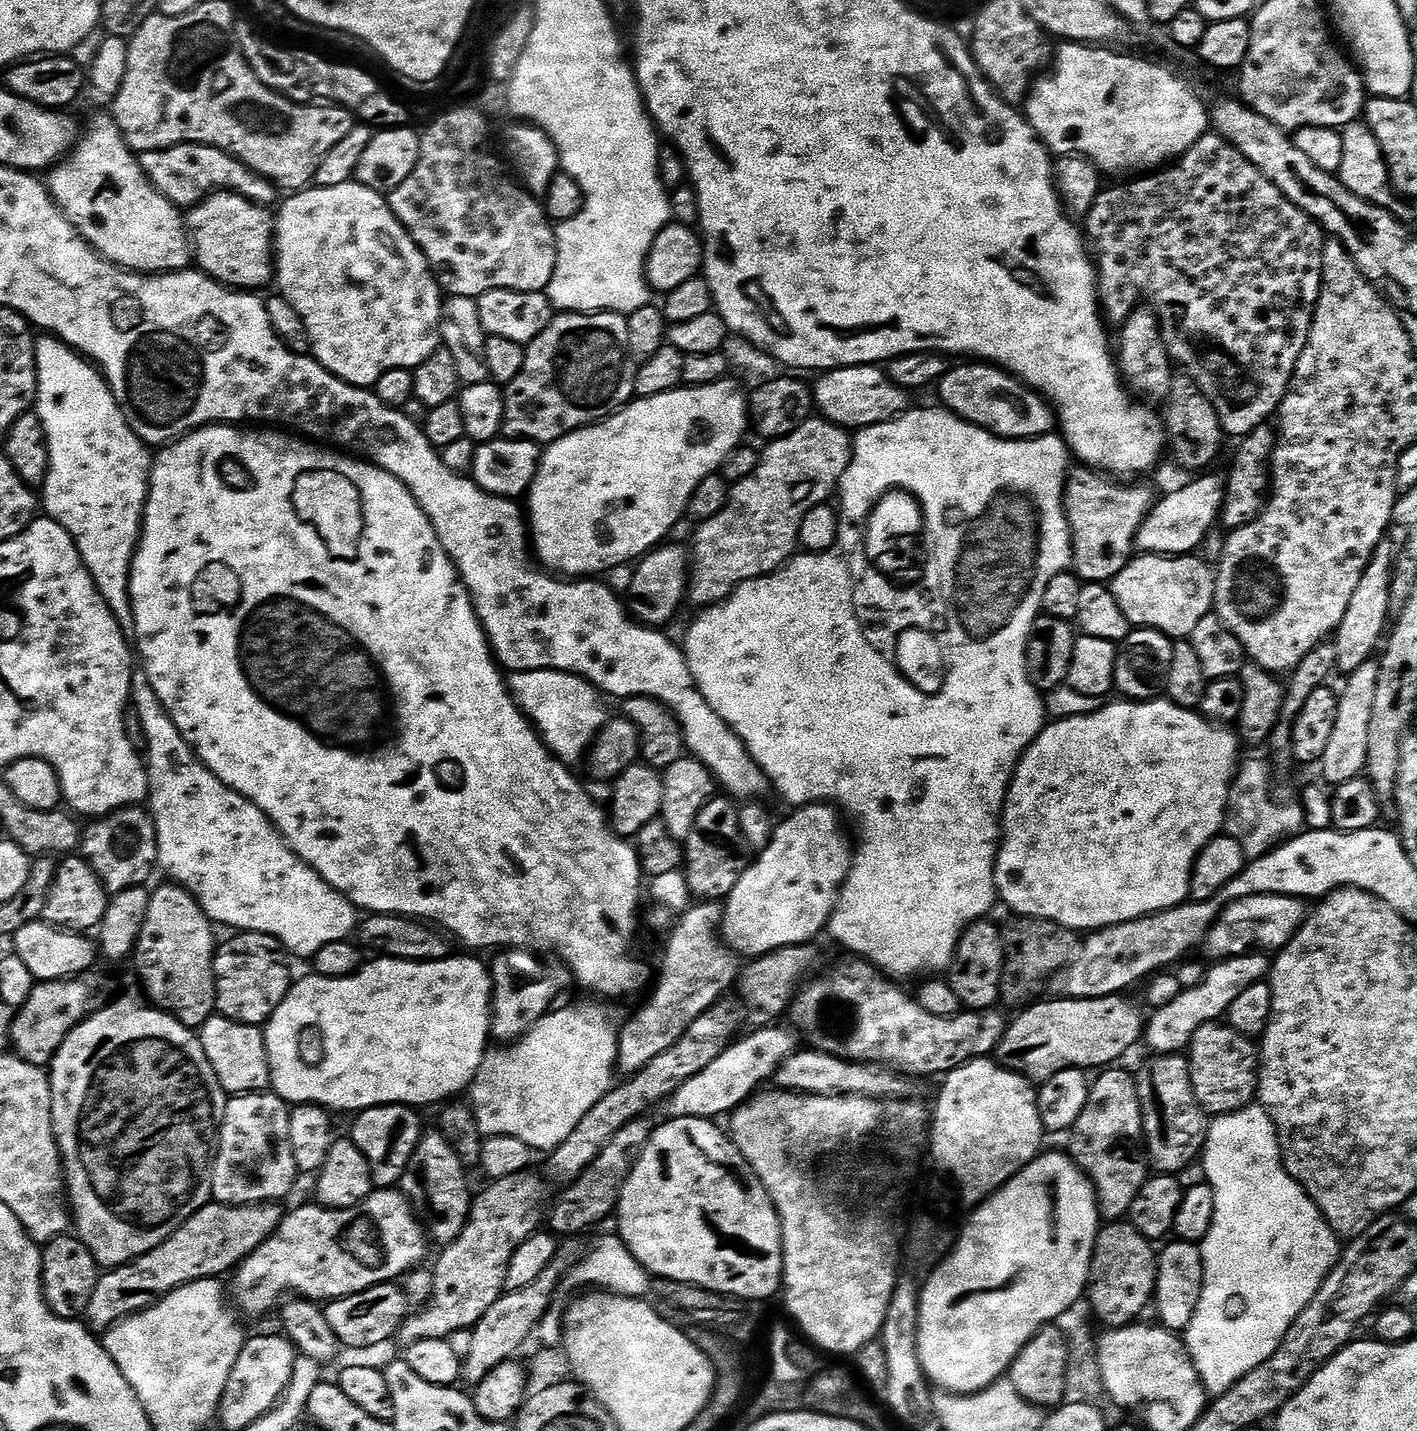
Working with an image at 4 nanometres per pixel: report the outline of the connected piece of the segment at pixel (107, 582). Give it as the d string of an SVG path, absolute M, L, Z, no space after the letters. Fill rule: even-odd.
M51 334L41 335L36 340L34 411L42 422L48 447L48 473L42 485L43 515L61 524L70 538L74 538L78 554L118 626L125 634L135 633L128 572L132 569L132 556L140 542L140 529L144 523L144 504L148 501L148 475L153 453L149 445L138 439L134 430L130 430L103 375L79 352Z

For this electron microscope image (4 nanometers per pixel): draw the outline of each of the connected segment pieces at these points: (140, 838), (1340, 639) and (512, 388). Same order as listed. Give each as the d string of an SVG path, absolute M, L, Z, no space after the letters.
M140 806L123 808L117 812L111 812L108 816L93 819L89 824L92 825L83 829L78 852L94 870L94 874L98 874L104 889L109 894L115 894L122 890L147 885L149 883L147 880L152 876L152 867L155 869L158 864L158 838L156 837L156 827L151 815Z
M1381 542L1374 550L1366 570L1362 570L1362 578L1350 597L1350 606L1334 633L1336 667L1341 673L1347 674L1358 670L1358 666L1366 666L1366 662L1377 655L1389 631L1390 611L1393 609L1389 601L1393 559L1391 543Z
M561 312L553 315L552 321L534 338L524 349L524 361L522 370L518 370L518 378L510 382L503 389L504 393L504 426L503 435L509 440L532 440L541 446L551 446L563 438L576 433L579 428L599 425L607 421L613 414L621 411L624 405L633 399L636 391L636 373L634 371L634 361L628 354L626 346L626 322L627 315L619 312Z

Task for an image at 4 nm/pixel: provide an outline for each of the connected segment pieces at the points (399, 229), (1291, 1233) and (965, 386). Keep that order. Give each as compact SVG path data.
M349 182L342 186L330 186L329 188L317 188L309 186L301 191L293 192L287 197L289 200L284 205L279 205L280 213L274 216L274 284L279 295L283 296L294 310L298 310L298 318L306 326L306 334L310 345L311 355L330 374L334 374L340 380L353 384L355 388L371 389L386 374L386 370L395 368L417 368L430 354L434 354L441 347L440 342L440 306L442 293L440 284L436 281L436 275L426 262L422 250L412 240L404 227L394 218L387 199L381 193L370 190L366 186L355 182Z
M1253 1102L1246 1108L1240 1108L1237 1112L1217 1116L1207 1125L1206 1139L1202 1149L1203 1160L1203 1179L1214 1190L1214 1222L1210 1226L1206 1238L1200 1244L1204 1281L1202 1282L1202 1294L1198 1298L1198 1310L1194 1310L1194 1318L1190 1318L1190 1326L1184 1329L1182 1339L1184 1345L1188 1347L1188 1353L1200 1376L1201 1384L1213 1397L1217 1397L1226 1390L1230 1390L1230 1386L1234 1386L1242 1378L1246 1378L1246 1374L1250 1374L1250 1370L1262 1366L1262 1362L1266 1362L1266 1358L1270 1358L1274 1354L1274 1350L1278 1350L1282 1338L1286 1338L1286 1330L1290 1330L1290 1326L1294 1326L1298 1314L1302 1314L1302 1310L1306 1310L1306 1306L1310 1306L1314 1294L1318 1294L1322 1282L1331 1274L1332 1268L1340 1259L1342 1240L1326 1222L1326 1218L1318 1210L1315 1202L1308 1197L1304 1187L1285 1170L1284 1162L1280 1159L1280 1139L1276 1137L1276 1127L1268 1111L1260 1107L1259 1103Z
M960 362L949 367L948 373L938 381L939 403L958 418L986 430L991 436L1001 436L1004 440L1033 440L1036 436L1046 436L1053 431L1054 413L1051 404L1030 388L1025 388L1016 377L1003 372L987 362Z

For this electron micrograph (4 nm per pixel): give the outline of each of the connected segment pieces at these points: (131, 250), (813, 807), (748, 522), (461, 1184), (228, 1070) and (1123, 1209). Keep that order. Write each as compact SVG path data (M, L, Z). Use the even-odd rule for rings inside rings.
M104 114L104 116L96 116L88 124L88 129L83 129L82 135L75 141L74 147L47 173L46 187L48 195L52 197L52 201L59 208L60 213L69 220L76 227L76 233L83 238L88 245L91 246L92 251L96 255L102 257L104 260L109 260L115 264L117 268L123 268L129 272L138 272L141 274L159 274L161 272L179 272L187 269L190 264L190 241L188 238L188 230L186 227L185 217L182 215L181 209L177 208L175 204L165 198L154 185L146 178L146 174L142 170L137 153L133 152L128 147L124 136L116 126L115 120L111 115Z
M805 804L789 812L792 813L781 824L773 827L770 842L754 862L749 863L742 878L738 878L738 886L730 890L728 899L722 904L722 939L741 958L765 956L779 948L815 941L815 936L827 929L840 887L852 869L854 844L850 836L848 841L840 825L841 813L833 805Z
M810 418L798 425L790 434L771 441L768 449L760 452L758 470L750 478L731 485L728 500L718 514L708 521L702 521L695 529L696 537L690 547L690 575L688 577L687 603L697 604L703 610L711 605L727 600L728 595L742 582L757 580L760 576L771 576L777 568L784 567L793 556L797 555L800 542L802 518L810 510L829 499L832 491L840 488L842 474L852 461L853 437L845 429L823 418Z
M439 1130L425 1131L406 1166L398 1188L412 1203L425 1233L437 1245L454 1242L468 1221L472 1209L473 1193L468 1193L468 1176L464 1163L454 1154L454 1148Z
M213 1014L198 1030L200 1045L212 1067L215 1083L232 1096L245 1096L248 1092L269 1091L272 1075L266 1054L263 1027L234 1022L230 1018Z
M1112 1066L1097 1076L1100 1077L1093 1079L1088 1089L1086 1110L1082 1110L1067 1137L1066 1152L1092 1181L1101 1217L1108 1222L1120 1222L1127 1217L1134 1198L1138 1198L1138 1190L1142 1190L1150 1175L1144 1123L1135 1075L1131 1071L1123 1072L1120 1066Z

